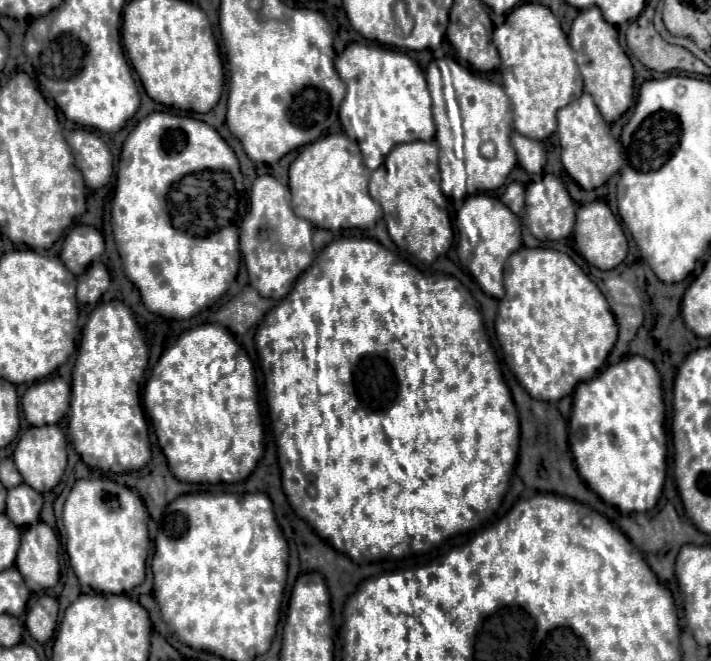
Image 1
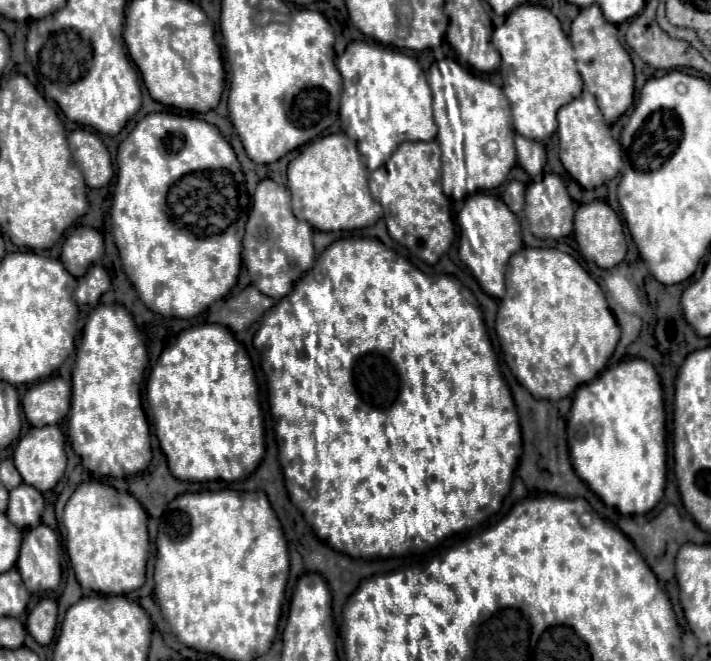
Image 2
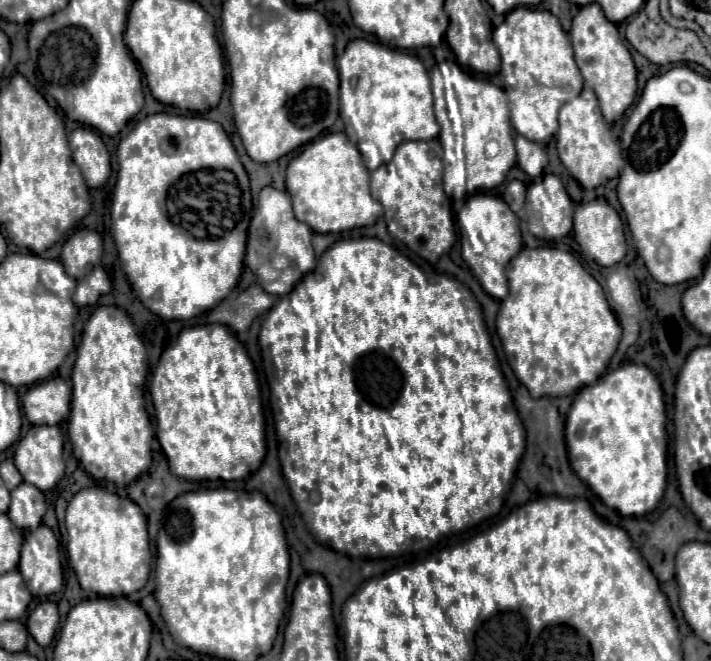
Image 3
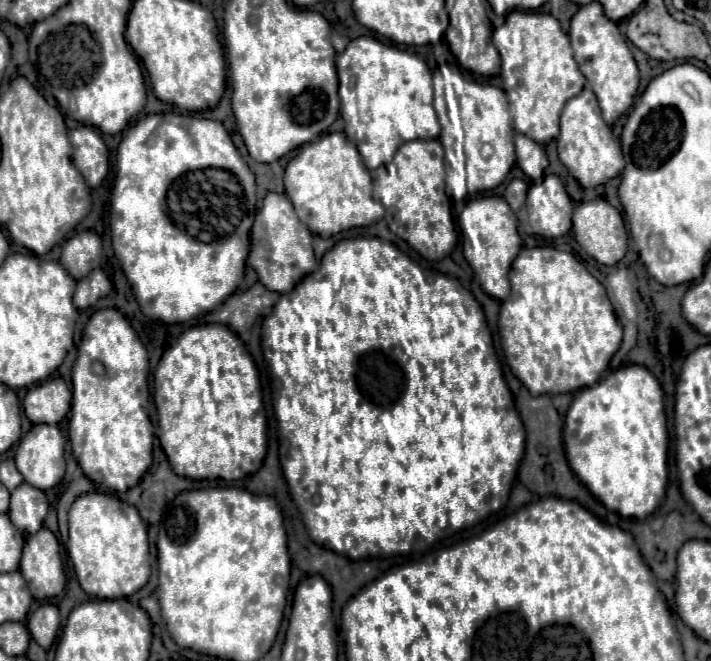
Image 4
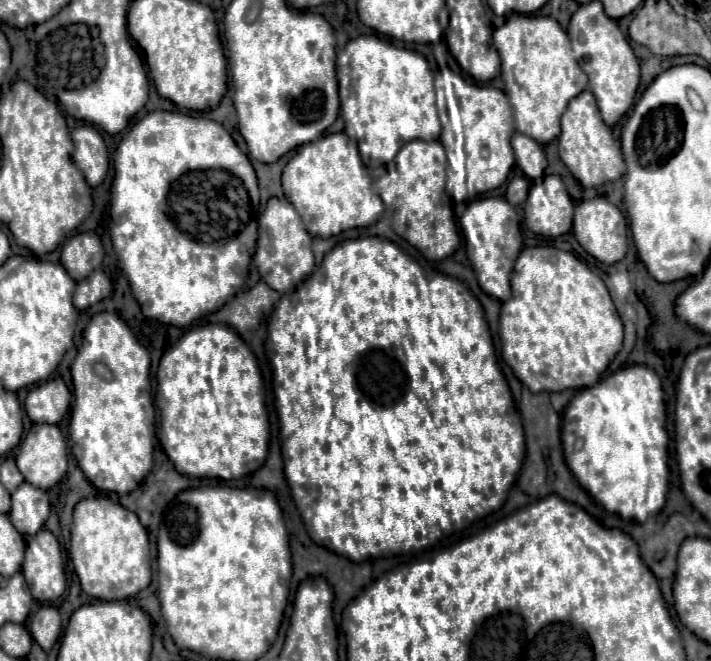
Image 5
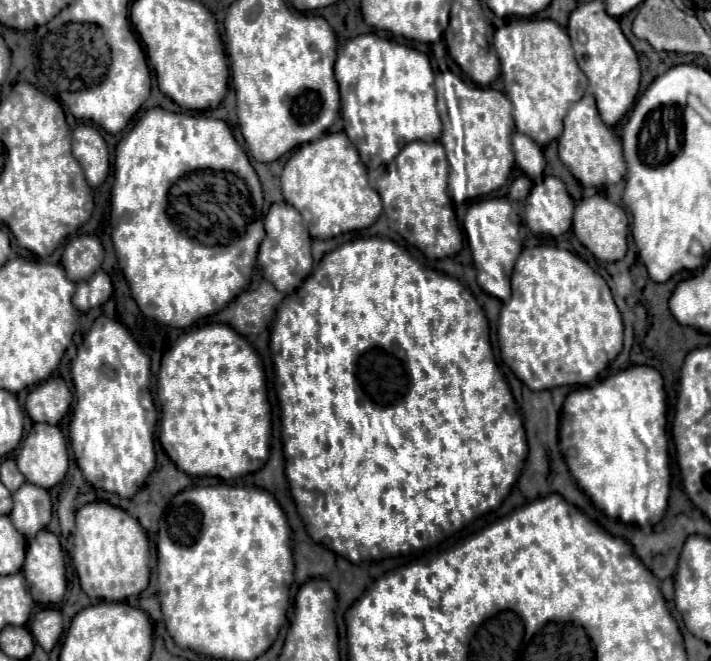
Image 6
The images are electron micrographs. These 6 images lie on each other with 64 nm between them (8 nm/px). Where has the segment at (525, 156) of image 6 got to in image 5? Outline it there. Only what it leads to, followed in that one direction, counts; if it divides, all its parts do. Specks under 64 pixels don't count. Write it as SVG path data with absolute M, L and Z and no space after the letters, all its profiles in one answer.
M516 132L512 136L512 148L516 152L516 164L522 168L522 172L530 180L540 180L544 176L544 168L548 164L542 146L536 140L532 140L530 136Z

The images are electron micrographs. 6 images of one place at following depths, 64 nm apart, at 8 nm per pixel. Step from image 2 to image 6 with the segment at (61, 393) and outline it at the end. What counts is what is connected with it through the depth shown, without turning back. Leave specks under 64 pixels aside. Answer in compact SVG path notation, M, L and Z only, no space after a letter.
M50 378L30 390L26 398L26 412L34 422L58 424L73 402L73 393L66 382L58 378Z

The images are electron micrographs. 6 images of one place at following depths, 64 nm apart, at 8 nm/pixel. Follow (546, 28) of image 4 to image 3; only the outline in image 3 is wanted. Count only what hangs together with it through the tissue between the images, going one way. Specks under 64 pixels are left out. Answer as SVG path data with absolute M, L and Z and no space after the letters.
M520 6L493 31L492 41L502 56L500 76L510 102L514 130L528 140L546 142L556 134L560 106L582 92L582 76L574 62L568 34L550 12Z

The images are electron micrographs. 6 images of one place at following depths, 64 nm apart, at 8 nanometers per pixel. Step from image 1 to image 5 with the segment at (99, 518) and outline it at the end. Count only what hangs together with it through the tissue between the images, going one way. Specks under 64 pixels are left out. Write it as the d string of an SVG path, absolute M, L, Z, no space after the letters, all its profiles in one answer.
M106 496L82 498L74 506L70 558L82 590L100 600L124 600L150 584L149 540L138 516Z

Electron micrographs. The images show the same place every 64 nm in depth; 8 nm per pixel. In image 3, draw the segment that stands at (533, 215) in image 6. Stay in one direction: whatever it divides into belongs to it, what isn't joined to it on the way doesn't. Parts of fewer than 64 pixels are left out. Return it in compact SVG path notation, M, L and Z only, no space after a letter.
M556 174L532 182L526 194L528 230L536 238L562 238L572 230L574 204Z

